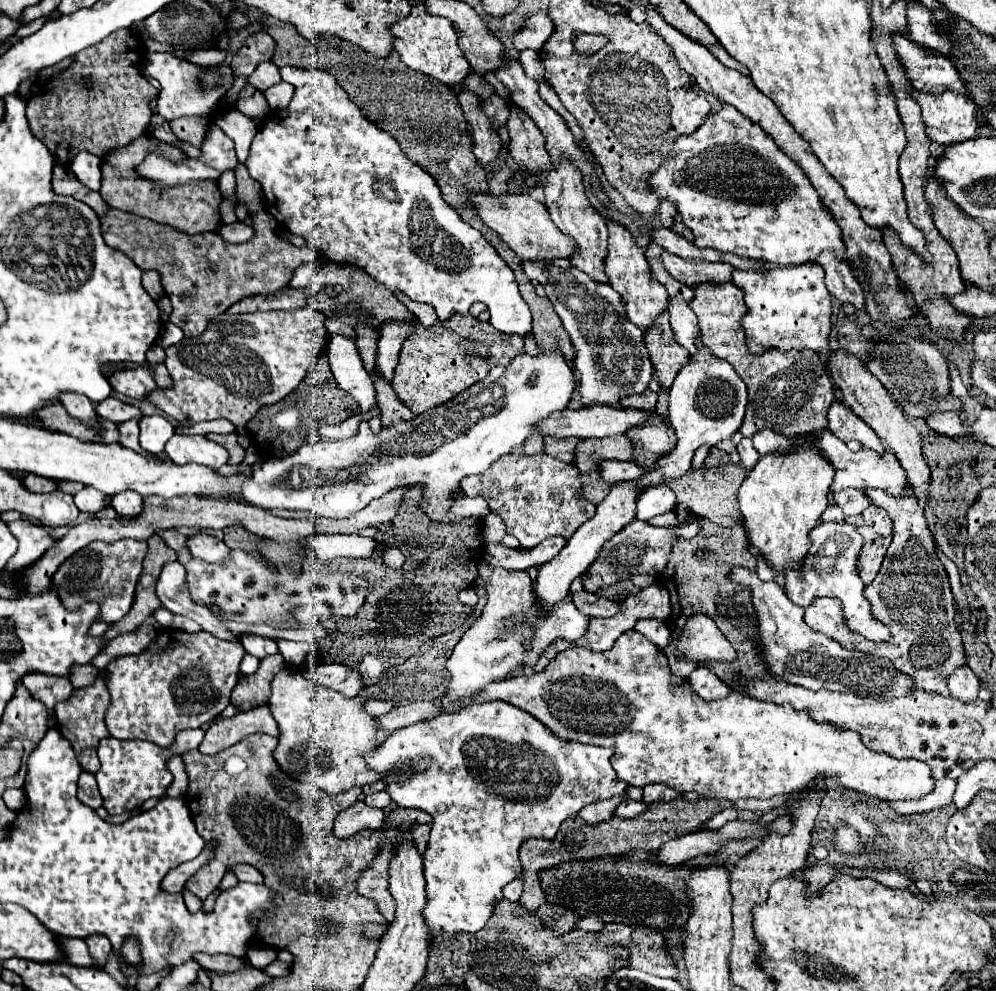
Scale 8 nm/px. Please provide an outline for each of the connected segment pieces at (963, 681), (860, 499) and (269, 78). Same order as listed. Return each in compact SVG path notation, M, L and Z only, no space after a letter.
M962 666L962 668L954 670L954 674L950 676L948 688L950 688L950 696L970 702L970 700L978 698L980 680L976 678L976 674L968 666Z
M850 488L850 490L834 492L832 494L832 504L840 506L846 516L858 516L858 514L862 514L868 508L870 500L864 496L862 490Z
M262 62L262 64L258 64L258 68L248 76L248 82L250 82L256 90L260 90L260 92L268 90L270 86L278 84L280 80L282 80L282 78L280 78L278 66L276 66L274 62Z

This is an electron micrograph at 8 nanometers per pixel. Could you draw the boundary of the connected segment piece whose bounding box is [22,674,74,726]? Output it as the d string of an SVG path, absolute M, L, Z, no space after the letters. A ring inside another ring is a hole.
M26 674L22 684L32 692L32 696L48 706L50 726L54 726L54 704L66 700L74 686L68 678L50 678L50 674Z

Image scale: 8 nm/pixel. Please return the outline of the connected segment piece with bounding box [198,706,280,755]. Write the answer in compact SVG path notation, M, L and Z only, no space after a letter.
M268 706L252 708L248 712L236 714L226 720L216 718L210 724L210 728L206 730L206 736L198 750L206 755L218 754L224 748L240 742L242 738L246 738L248 734L254 734L254 732L264 732L264 734L278 738L280 730L278 730L278 724L274 722Z

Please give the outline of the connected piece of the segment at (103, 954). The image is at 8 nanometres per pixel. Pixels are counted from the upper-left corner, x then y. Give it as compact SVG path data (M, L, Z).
M90 934L90 938L84 938L84 942L88 944L90 954L92 954L96 966L98 966L98 968L104 966L106 960L108 960L108 954L110 954L110 950L112 950L110 940L108 940L104 934Z

